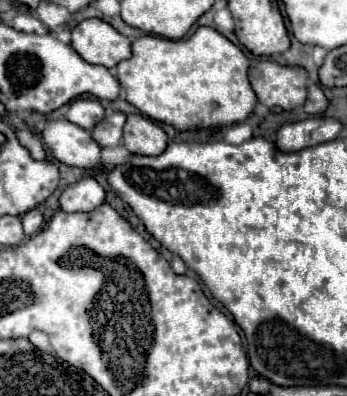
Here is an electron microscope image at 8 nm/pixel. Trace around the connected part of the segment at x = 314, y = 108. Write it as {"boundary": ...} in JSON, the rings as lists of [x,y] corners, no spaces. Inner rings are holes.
{"boundary":[[[310,85],[308,87],[308,99],[304,103],[304,111],[308,115],[322,115],[328,107],[328,99],[326,95],[322,93],[322,89],[318,85]]]}

